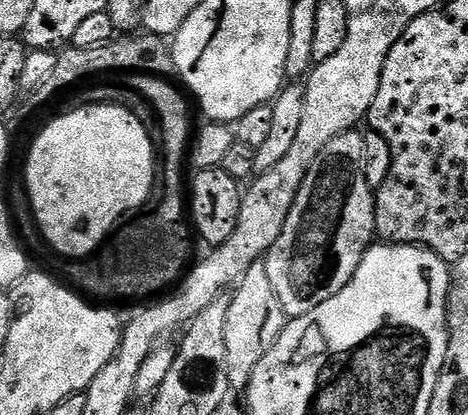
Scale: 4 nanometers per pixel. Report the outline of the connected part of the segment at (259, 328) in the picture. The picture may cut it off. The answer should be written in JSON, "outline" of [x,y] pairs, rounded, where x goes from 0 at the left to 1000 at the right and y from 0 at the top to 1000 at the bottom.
{"outline":[[[566,636],[530,643],[530,653],[498,699],[487,769],[479,769],[479,875],[494,940],[521,942],[534,930],[538,894],[547,894],[556,865],[573,855],[573,846],[603,805],[613,771],[611,752],[598,740],[598,720],[590,720],[590,701],[581,701]]]}

